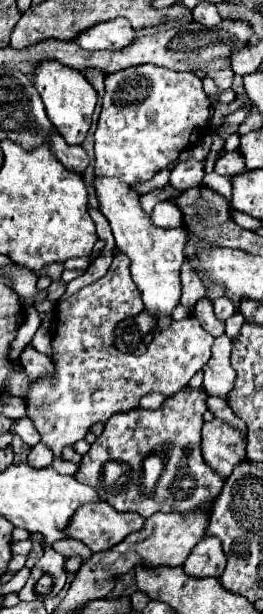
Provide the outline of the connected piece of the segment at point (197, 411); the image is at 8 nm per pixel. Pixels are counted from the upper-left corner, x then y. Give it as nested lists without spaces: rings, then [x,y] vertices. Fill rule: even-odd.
[[[186,387],[180,393],[168,397],[164,405],[156,411],[132,409],[132,413],[112,415],[104,427],[104,433],[96,437],[90,451],[82,457],[76,479],[84,485],[94,487],[96,493],[100,493],[100,499],[108,501],[114,509],[136,511],[144,519],[148,519],[156,511],[170,513],[206,509],[218,497],[224,485],[224,479],[204,463],[200,453],[200,429],[204,423],[202,415],[208,411],[206,399],[208,393],[204,391],[204,387]],[[164,449],[168,449],[168,463],[164,465],[164,473],[158,479],[154,491],[150,495],[144,495],[142,463],[150,453],[160,455],[164,453]],[[108,461],[118,461],[126,465],[126,471],[112,485],[108,485],[104,477],[104,465]],[[196,473],[202,473],[202,495],[198,495],[200,491],[196,491]]]

